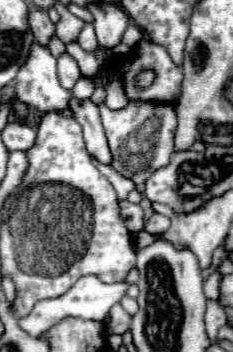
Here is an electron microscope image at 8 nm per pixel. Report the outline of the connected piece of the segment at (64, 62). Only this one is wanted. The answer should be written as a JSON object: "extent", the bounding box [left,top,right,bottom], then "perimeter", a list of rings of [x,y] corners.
{"extent":[57,53,81,89],"perimeter":[[[69,53],[61,55],[57,59],[57,69],[59,69],[59,79],[61,79],[61,85],[67,87],[67,89],[73,89],[73,85],[77,83],[77,79],[81,77],[81,71],[77,67],[77,61],[73,57],[69,57]]]}

